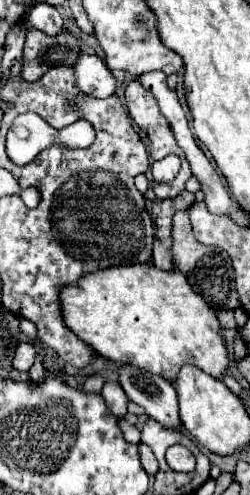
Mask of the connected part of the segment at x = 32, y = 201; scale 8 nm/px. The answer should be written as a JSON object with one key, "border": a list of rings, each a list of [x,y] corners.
{"border":[[[29,187],[26,189],[21,189],[21,194],[19,194],[25,205],[30,208],[36,208],[40,202],[41,196],[37,188]]]}

